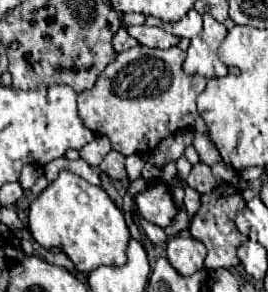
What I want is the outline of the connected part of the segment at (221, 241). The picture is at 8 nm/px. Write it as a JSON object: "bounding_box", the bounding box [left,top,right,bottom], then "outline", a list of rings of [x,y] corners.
{"bounding_box":[191,184,245,270],"outline":[[[229,184],[217,186],[213,192],[201,196],[201,208],[199,212],[191,218],[191,234],[199,242],[203,242],[209,250],[205,258],[205,268],[207,270],[217,270],[218,268],[233,268],[239,264],[237,258],[237,248],[245,240],[245,236],[235,228],[235,216],[239,210],[245,208],[245,200],[241,198],[241,192]]]}

